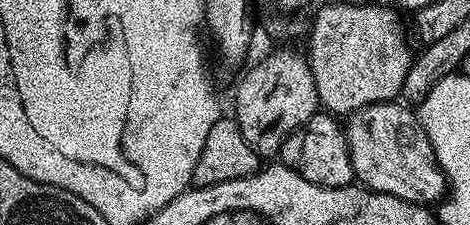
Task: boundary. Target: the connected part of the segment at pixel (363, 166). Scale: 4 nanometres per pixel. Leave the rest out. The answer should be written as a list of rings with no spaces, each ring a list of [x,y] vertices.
[[[395,100],[373,103],[346,119],[345,133],[353,172],[366,189],[377,194],[388,194],[402,202],[438,203],[448,191],[447,177],[435,159],[427,127],[420,124],[414,109],[398,104]]]

